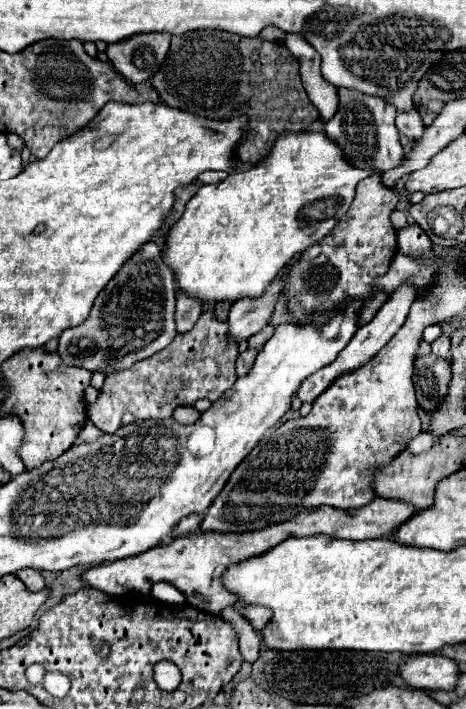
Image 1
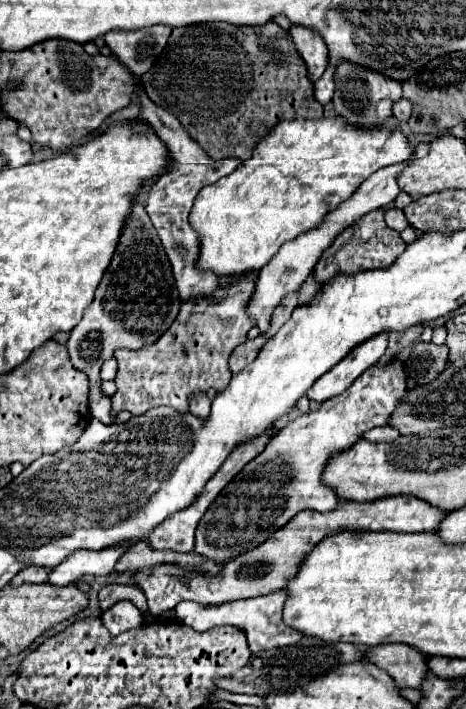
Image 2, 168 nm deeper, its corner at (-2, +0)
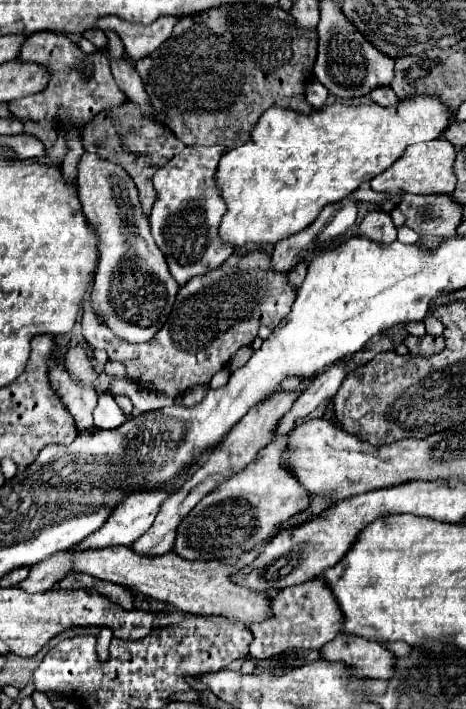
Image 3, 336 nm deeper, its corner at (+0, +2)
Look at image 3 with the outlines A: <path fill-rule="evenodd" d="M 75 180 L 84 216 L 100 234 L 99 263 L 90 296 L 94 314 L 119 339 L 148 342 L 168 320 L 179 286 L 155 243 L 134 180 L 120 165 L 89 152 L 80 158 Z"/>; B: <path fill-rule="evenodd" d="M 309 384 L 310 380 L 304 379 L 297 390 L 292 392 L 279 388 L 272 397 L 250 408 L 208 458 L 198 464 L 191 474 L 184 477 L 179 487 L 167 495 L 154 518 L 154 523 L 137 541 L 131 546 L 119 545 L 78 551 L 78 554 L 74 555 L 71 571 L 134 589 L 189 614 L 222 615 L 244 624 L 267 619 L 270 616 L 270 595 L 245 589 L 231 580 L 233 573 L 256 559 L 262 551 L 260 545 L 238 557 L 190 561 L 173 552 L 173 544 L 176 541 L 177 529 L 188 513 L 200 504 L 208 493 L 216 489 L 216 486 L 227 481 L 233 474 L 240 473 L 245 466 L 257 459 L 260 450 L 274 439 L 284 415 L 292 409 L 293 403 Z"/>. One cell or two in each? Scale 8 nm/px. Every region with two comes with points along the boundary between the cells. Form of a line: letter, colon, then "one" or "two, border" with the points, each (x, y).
A: one
B: two, border (131, 546), (134, 550), (144, 555), (158, 555), (168, 550), (172, 551)

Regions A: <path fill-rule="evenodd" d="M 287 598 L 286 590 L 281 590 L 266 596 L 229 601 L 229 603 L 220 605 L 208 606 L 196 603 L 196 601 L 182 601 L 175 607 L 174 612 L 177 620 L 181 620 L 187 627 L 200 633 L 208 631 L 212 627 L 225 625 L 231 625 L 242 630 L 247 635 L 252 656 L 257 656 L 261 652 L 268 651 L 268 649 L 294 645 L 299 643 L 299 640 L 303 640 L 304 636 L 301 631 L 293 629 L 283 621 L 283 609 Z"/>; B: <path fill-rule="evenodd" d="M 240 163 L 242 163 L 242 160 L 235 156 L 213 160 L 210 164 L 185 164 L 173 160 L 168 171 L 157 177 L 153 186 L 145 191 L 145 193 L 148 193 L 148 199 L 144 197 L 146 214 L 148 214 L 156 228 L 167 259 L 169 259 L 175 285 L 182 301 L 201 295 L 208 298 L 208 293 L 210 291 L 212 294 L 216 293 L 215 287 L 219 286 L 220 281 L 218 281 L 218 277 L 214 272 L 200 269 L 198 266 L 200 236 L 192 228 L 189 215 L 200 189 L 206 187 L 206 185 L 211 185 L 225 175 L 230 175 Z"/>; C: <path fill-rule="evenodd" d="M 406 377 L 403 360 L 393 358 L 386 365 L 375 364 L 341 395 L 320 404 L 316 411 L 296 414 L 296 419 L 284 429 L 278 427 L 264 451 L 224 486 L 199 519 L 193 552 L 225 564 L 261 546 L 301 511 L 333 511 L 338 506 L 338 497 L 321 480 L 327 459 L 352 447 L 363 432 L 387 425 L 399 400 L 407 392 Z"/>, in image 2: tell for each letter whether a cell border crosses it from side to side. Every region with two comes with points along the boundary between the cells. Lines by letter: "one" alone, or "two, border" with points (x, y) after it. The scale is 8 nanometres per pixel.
A: one
B: one
C: one

